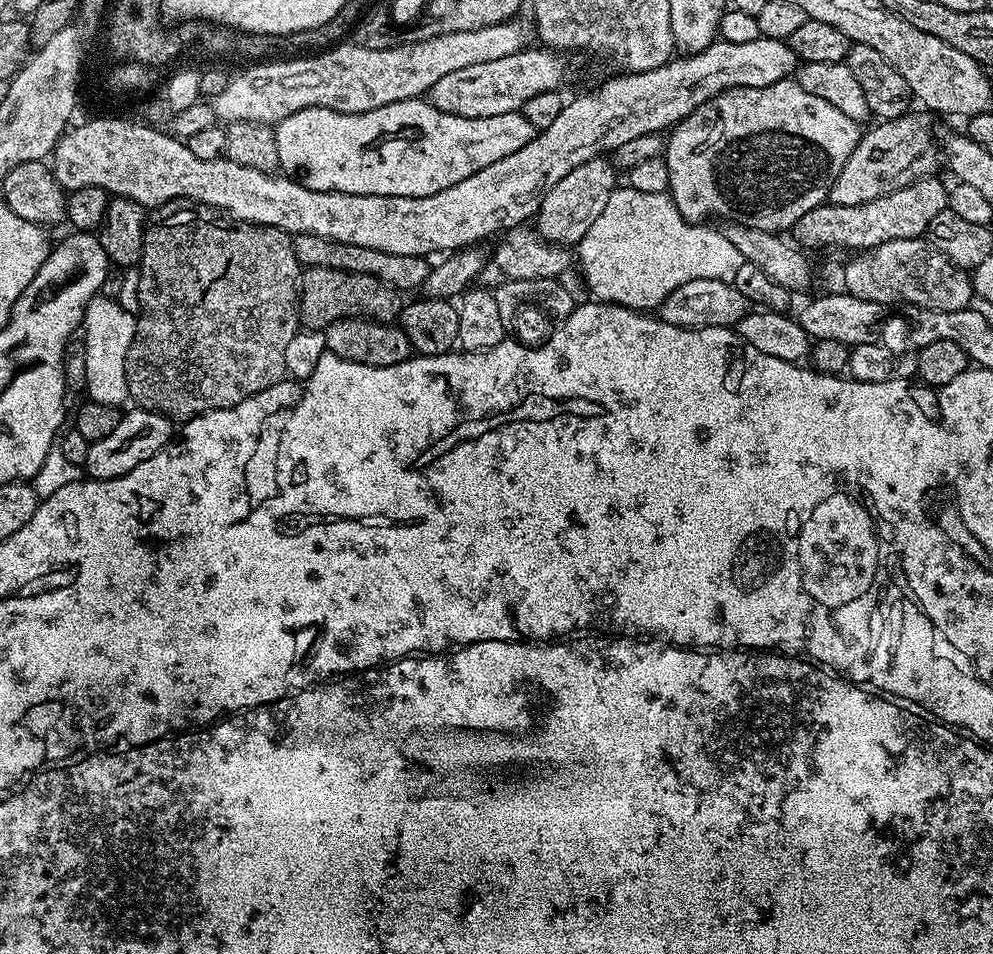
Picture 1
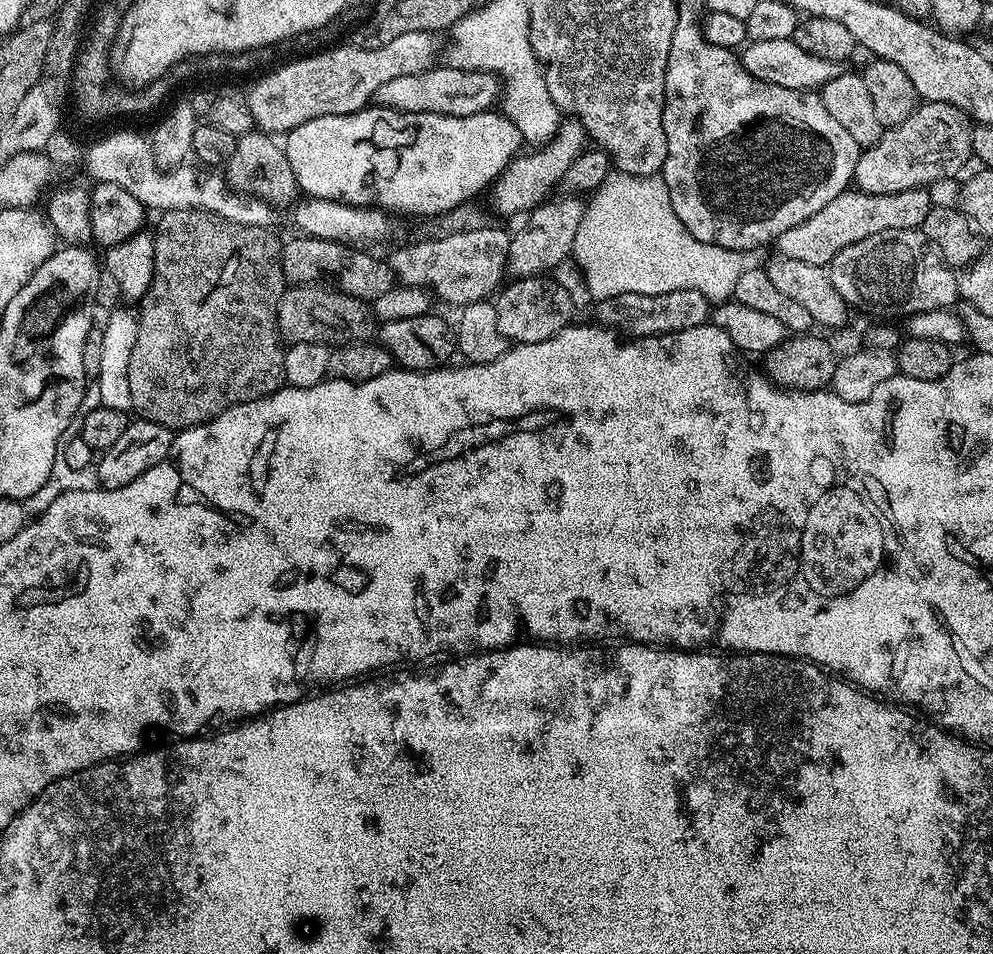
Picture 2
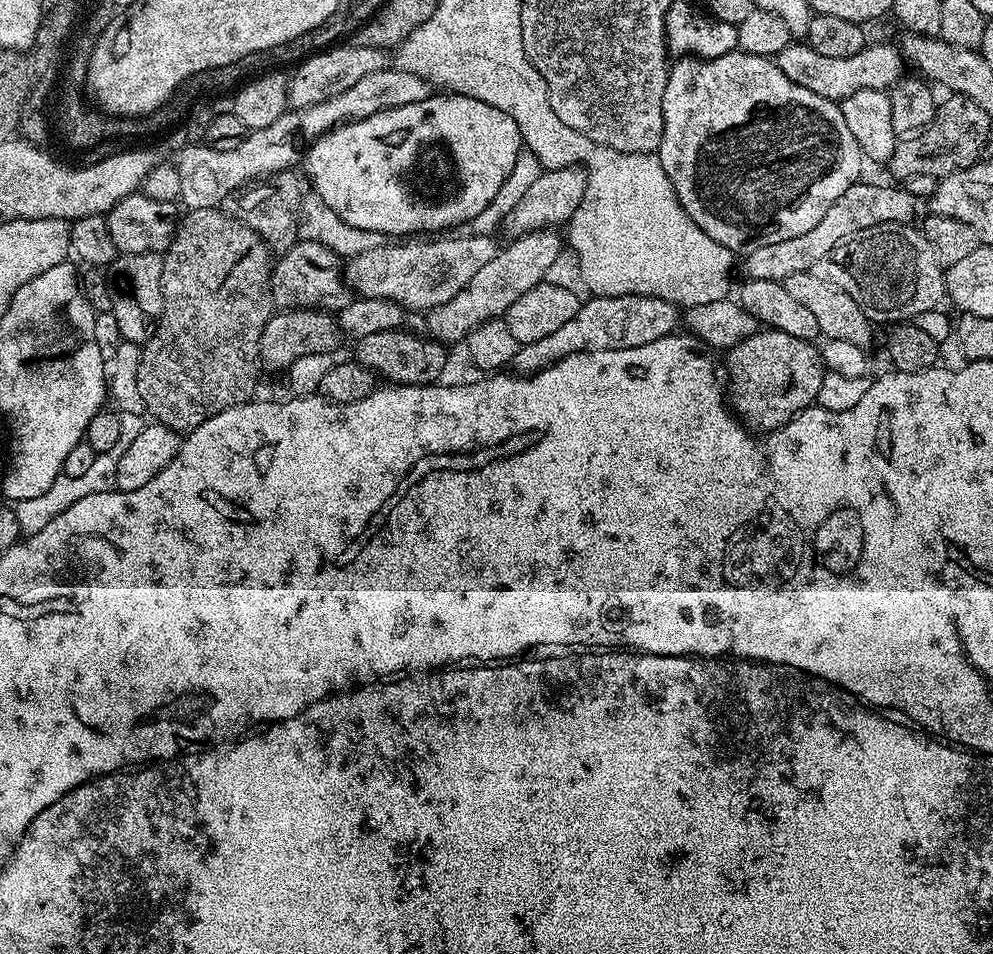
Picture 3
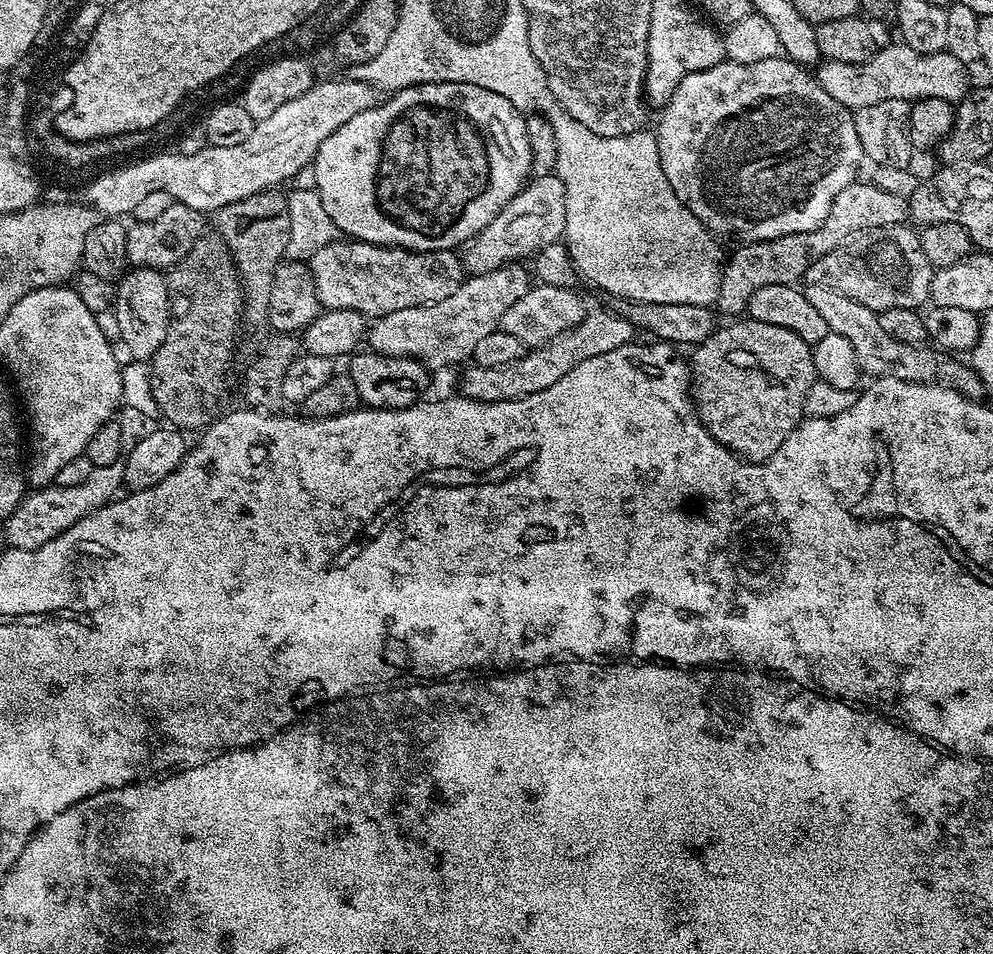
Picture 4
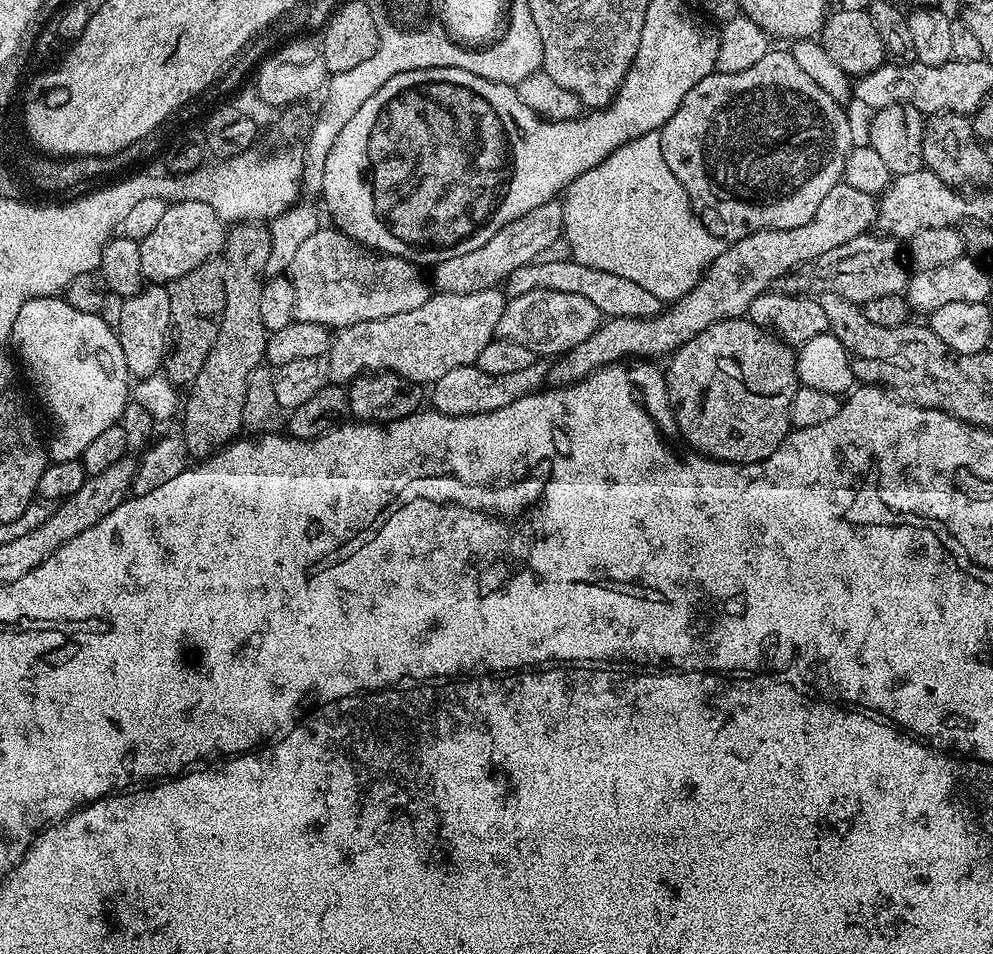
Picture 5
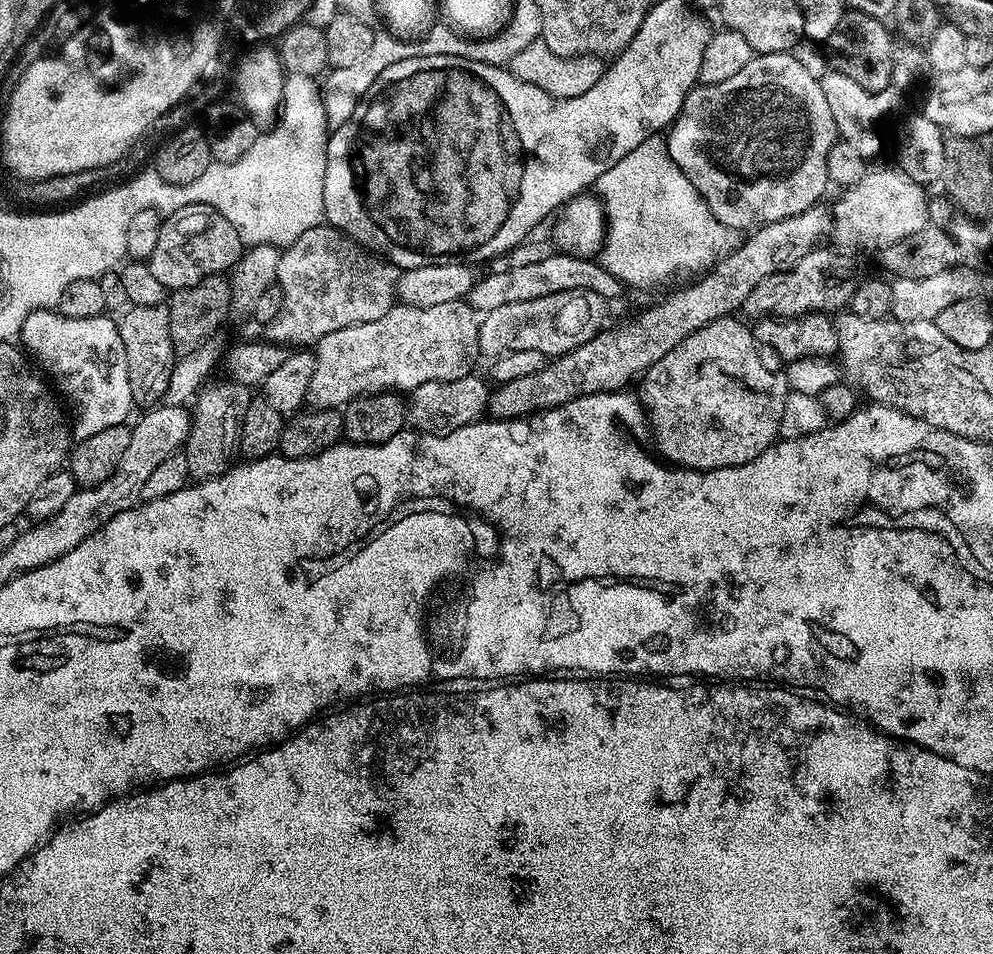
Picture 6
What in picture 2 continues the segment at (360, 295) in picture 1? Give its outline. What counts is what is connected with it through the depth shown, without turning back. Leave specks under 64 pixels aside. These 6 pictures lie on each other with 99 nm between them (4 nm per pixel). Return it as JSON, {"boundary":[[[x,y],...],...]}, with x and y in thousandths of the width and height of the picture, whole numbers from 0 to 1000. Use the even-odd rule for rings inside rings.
{"boundary":[[[300,298],[287,305],[282,318],[280,342],[290,361],[320,358],[331,363],[371,358],[380,351],[381,336],[368,316],[334,300]]]}

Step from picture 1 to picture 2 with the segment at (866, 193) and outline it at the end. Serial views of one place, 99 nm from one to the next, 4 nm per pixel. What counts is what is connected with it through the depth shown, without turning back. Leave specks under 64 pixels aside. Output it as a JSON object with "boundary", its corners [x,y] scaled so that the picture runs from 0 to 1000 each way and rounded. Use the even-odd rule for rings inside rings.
{"boundary":[[[932,106],[920,119],[904,131],[899,131],[876,155],[869,156],[861,174],[859,192],[868,201],[878,203],[900,203],[910,199],[935,196],[946,188],[965,187],[969,176],[978,169],[981,130],[977,122],[965,115],[959,108]]]}

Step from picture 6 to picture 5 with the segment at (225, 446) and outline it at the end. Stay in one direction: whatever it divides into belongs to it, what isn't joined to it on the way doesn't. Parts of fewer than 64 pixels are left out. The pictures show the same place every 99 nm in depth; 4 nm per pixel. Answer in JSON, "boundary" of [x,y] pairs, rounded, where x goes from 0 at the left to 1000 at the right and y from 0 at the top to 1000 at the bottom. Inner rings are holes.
{"boundary":[[[238,233],[229,240],[224,271],[228,291],[228,321],[220,354],[183,423],[183,456],[190,479],[208,480],[234,464],[244,453],[244,426],[248,426],[248,396],[267,376],[271,348],[264,342],[266,280],[272,268],[273,245],[266,233]]]}

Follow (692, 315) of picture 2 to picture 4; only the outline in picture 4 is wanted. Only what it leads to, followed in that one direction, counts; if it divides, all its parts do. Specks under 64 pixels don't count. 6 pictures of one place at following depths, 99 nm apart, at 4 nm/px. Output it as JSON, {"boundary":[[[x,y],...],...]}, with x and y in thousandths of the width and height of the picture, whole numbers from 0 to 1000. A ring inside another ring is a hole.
{"boundary":[[[619,325],[612,327],[593,326],[582,342],[562,350],[562,354],[554,354],[552,361],[529,368],[526,375],[510,384],[481,384],[475,382],[468,385],[463,394],[462,414],[481,421],[506,421],[521,419],[534,413],[542,413],[542,409],[551,409],[558,405],[566,392],[574,392],[582,379],[590,379],[590,375],[602,375],[602,371],[614,371],[614,367],[622,367],[626,363],[637,360],[638,345],[636,339],[626,333]]]}

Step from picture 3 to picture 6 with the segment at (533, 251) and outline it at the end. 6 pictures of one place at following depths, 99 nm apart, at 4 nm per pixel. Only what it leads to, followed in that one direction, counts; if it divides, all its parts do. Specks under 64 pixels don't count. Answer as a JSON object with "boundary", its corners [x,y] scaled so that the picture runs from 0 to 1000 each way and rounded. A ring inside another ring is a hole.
{"boundary":[[[467,314],[445,317],[445,321],[397,321],[378,338],[365,338],[361,342],[348,342],[328,350],[316,362],[316,396],[312,396],[309,422],[315,429],[345,429],[356,417],[372,415],[378,411],[410,413],[425,405],[425,400],[456,398],[476,389],[475,372],[480,372],[483,355],[484,332]]]}

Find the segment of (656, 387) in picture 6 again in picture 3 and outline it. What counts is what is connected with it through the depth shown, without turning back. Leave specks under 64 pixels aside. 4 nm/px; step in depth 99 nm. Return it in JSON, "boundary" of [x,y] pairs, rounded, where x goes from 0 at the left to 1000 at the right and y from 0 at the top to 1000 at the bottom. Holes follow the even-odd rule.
{"boundary":[[[781,344],[763,346],[758,352],[743,357],[732,366],[733,390],[737,393],[737,411],[735,407],[735,428],[754,450],[772,455],[796,442],[806,432],[822,423],[824,405],[832,389],[827,366],[819,357],[805,356],[796,350],[788,350]]]}

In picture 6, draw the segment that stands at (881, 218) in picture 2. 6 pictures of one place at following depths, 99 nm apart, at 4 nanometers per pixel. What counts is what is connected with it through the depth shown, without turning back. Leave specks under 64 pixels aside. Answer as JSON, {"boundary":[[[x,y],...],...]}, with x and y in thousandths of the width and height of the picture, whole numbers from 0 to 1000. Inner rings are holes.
{"boundary":[[[827,212],[808,220],[808,224],[766,235],[754,242],[750,246],[753,248],[741,261],[738,259],[732,266],[726,267],[704,290],[706,294],[702,298],[683,303],[633,340],[609,343],[594,358],[553,376],[542,392],[530,392],[526,396],[518,396],[518,400],[503,404],[493,415],[494,439],[526,440],[570,421],[578,421],[578,417],[631,408],[636,397],[639,399],[648,395],[653,386],[659,384],[663,375],[675,371],[687,354],[699,350],[699,346],[707,346],[707,342],[723,333],[744,328],[767,291],[799,281],[813,264],[827,255],[826,246],[835,242],[837,233],[838,219]]]}

